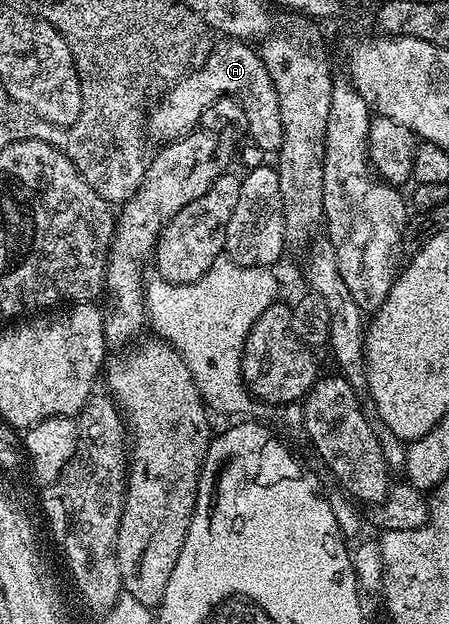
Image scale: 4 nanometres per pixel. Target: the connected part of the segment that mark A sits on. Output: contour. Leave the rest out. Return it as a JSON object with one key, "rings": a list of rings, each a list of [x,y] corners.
{"rings":[[[221,39],[213,47],[211,54],[206,58],[206,62],[197,72],[192,72],[182,80],[177,80],[175,84],[167,89],[168,92],[160,100],[160,105],[156,109],[149,111],[146,116],[146,132],[159,142],[171,142],[181,140],[189,132],[199,125],[200,115],[220,96],[233,96],[240,101],[242,110],[248,119],[247,131],[252,132],[252,140],[264,152],[279,153],[284,139],[282,138],[282,110],[278,106],[278,90],[274,90],[274,82],[262,62],[259,51],[251,43],[243,40]]]}

